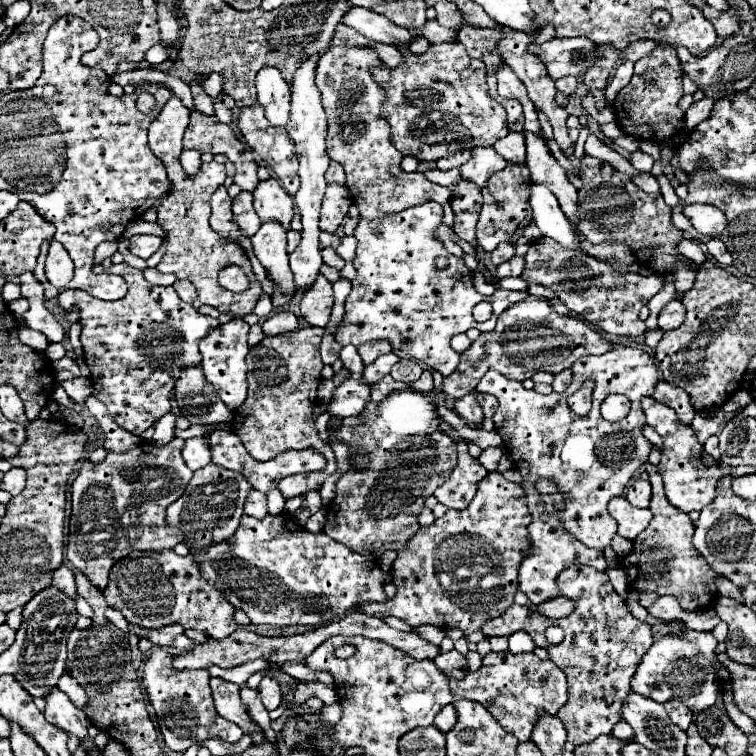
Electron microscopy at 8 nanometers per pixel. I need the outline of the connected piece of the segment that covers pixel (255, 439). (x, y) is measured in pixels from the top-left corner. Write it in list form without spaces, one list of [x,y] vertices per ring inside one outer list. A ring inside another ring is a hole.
[[[305,326],[281,336],[263,338],[257,346],[253,346],[247,354],[249,394],[247,400],[233,414],[233,426],[231,426],[233,432],[237,432],[247,452],[259,462],[267,462],[269,458],[275,458],[285,450],[303,450],[303,448],[313,448],[327,458],[329,466],[325,466],[325,470],[321,472],[293,474],[283,478],[277,484],[277,490],[283,494],[285,500],[301,496],[307,490],[317,490],[323,484],[323,480],[337,470],[333,450],[329,444],[321,442],[313,420],[317,386],[321,382],[321,368],[323,368],[319,356],[321,338],[323,338],[323,328]]]

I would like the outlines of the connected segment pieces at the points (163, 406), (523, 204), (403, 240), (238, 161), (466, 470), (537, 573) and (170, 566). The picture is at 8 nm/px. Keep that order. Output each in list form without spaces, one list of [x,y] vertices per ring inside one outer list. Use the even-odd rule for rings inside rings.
[[[125,262],[113,264],[111,272],[121,274],[129,286],[123,300],[97,302],[83,290],[65,290],[57,296],[57,306],[65,312],[79,308],[83,358],[93,370],[93,396],[109,408],[109,414],[121,428],[139,436],[171,410],[169,396],[181,370],[201,362],[197,344],[219,326],[219,320],[201,316],[177,296],[173,286],[151,286],[141,270]],[[161,326],[165,326],[163,334],[157,334]]]
[[[507,164],[505,170],[493,174],[487,182],[487,186],[481,190],[483,192],[483,210],[479,214],[477,222],[477,242],[485,252],[493,252],[497,244],[509,240],[515,230],[525,222],[527,218],[527,196],[529,196],[529,186],[531,178],[527,172],[525,164]]]
[[[427,202],[407,208],[401,214],[359,222],[355,228],[359,246],[353,260],[357,276],[351,280],[353,288],[345,300],[345,318],[335,334],[335,340],[341,346],[359,346],[363,342],[387,338],[395,350],[409,354],[413,360],[423,362],[425,368],[435,370],[441,376],[449,376],[459,362],[459,354],[451,348],[451,338],[469,328],[491,332],[503,310],[527,298],[527,292],[511,292],[503,288],[497,288],[491,298],[483,298],[473,288],[473,272],[465,266],[463,258],[457,256],[451,256],[449,268],[437,270],[435,258],[449,258],[449,252],[435,238],[441,218],[443,206]],[[481,300],[493,300],[493,316],[479,324],[473,320],[471,310]]]
[[[197,110],[191,112],[191,122],[185,130],[185,138],[183,138],[183,146],[185,148],[193,148],[193,150],[199,150],[199,152],[211,152],[211,154],[225,154],[237,168],[235,172],[235,184],[241,188],[241,190],[247,190],[247,192],[253,192],[257,188],[257,164],[253,160],[253,152],[241,142],[241,138],[227,126],[227,124],[221,124],[217,120],[217,116],[205,116],[205,114],[199,114]]]
[[[461,438],[457,440],[457,452],[459,452],[459,462],[451,472],[449,480],[435,490],[435,498],[447,508],[461,510],[473,500],[477,484],[481,482],[481,478],[485,478],[487,470],[475,458],[469,456],[467,442]]]
[[[552,516],[547,521],[532,520],[529,524],[527,538],[531,542],[531,552],[521,562],[521,568],[519,568],[519,590],[533,604],[543,604],[547,600],[555,600],[559,596],[557,594],[557,574],[561,574],[561,570],[565,570],[573,564],[587,564],[587,566],[593,566],[595,570],[605,570],[607,568],[607,562],[605,562],[603,554],[599,550],[587,548],[577,538],[573,538],[573,534],[569,534],[565,530],[565,526],[558,516]]]
[[[149,550],[149,554],[129,554],[115,562],[109,572],[109,584],[103,592],[107,604],[119,610],[127,622],[139,628],[161,628],[167,624],[181,624],[207,632],[207,636],[223,640],[237,630],[233,620],[235,606],[227,602],[225,594],[209,598],[215,592],[199,572],[193,556],[177,556],[173,550]]]

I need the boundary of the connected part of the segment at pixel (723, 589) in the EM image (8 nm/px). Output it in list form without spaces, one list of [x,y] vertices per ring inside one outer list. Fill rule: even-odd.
[[[717,578],[717,590],[719,590],[719,596],[733,596],[739,604],[743,604],[743,596],[741,596],[741,590],[737,586],[733,586],[733,582],[729,582],[727,578]]]

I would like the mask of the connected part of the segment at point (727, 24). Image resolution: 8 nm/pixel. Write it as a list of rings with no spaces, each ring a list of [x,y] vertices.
[[[711,6],[703,8],[703,16],[715,26],[717,34],[721,38],[733,36],[733,32],[739,28],[739,18],[735,16],[735,10],[727,10],[727,12],[717,12]]]

